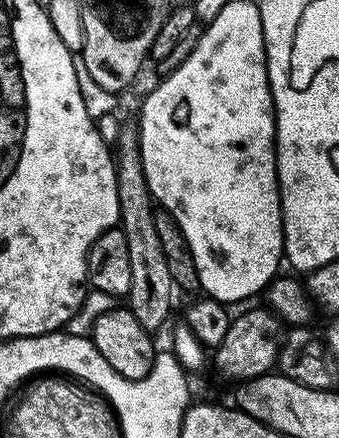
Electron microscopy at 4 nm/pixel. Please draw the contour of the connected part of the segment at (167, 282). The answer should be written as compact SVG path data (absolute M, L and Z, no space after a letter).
M124 123L120 127L119 136L113 143L113 155L119 199L119 224L125 238L129 238L129 262L133 273L125 304L130 308L133 318L137 318L137 322L141 322L147 332L155 334L171 316L171 295L177 292L177 285L169 274L169 265L165 263L161 238L157 238L156 209L153 207L149 186L145 182L139 129L134 123Z

